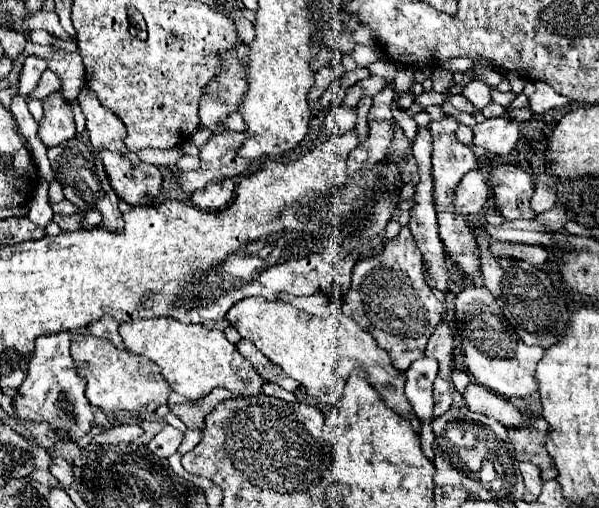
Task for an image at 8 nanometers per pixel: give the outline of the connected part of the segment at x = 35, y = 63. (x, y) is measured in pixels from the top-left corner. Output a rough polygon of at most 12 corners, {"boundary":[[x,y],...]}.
{"boundary":[[27,57],[19,77],[19,95],[27,97],[47,61],[41,57]]}

